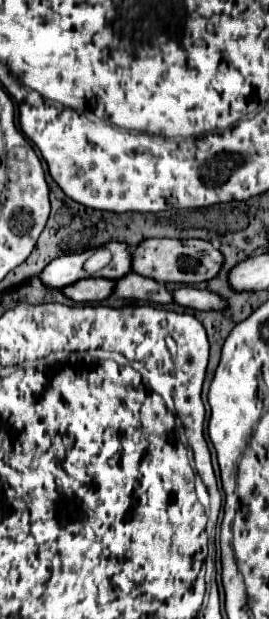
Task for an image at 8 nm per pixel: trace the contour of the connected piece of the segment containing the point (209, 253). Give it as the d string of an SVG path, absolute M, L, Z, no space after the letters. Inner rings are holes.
M147 239L133 251L133 271L159 283L201 283L219 275L225 257L203 239Z

